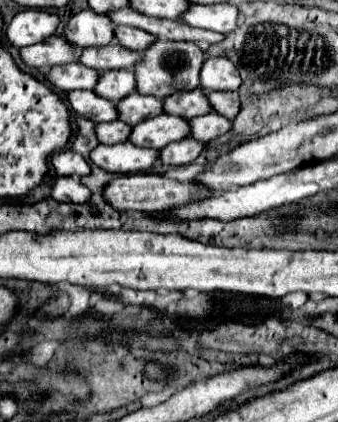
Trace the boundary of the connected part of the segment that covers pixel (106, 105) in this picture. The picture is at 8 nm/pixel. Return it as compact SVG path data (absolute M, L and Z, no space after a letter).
M68 91L68 105L74 113L94 121L94 123L104 123L104 121L114 121L118 119L116 105L112 101L106 101L92 91Z

